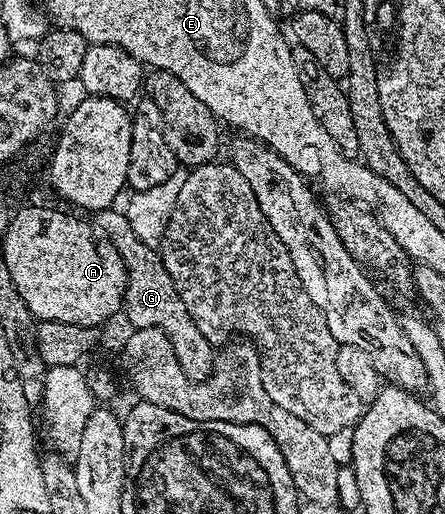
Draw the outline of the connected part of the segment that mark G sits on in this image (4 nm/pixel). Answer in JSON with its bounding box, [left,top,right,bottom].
[94,208,214,378]

